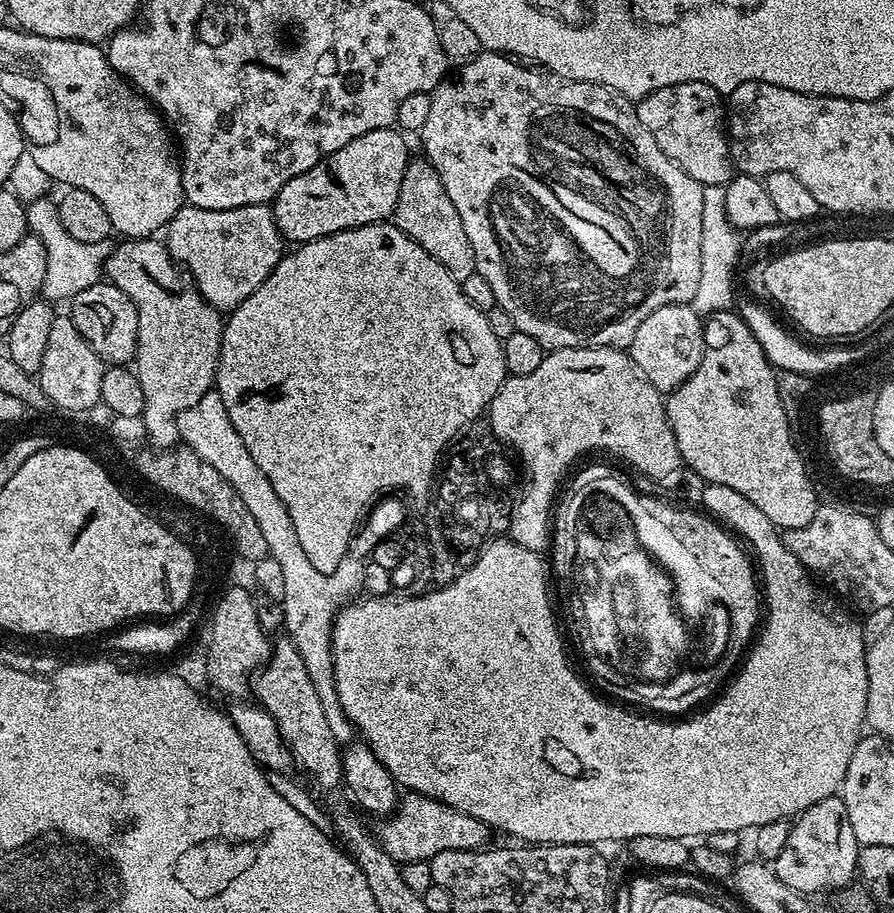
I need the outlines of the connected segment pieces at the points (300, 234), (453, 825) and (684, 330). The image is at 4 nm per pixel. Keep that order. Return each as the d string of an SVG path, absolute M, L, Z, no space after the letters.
M395 127L370 130L370 134L354 138L354 142L346 142L342 150L334 150L306 174L290 178L270 204L285 241L299 246L347 228L387 221L396 211L402 174L406 174L410 159L403 138Z
M408 794L397 803L395 812L383 821L384 824L378 832L378 843L390 858L394 858L399 865L418 862L419 860L431 861L434 854L442 854L442 850L474 850L483 848L489 843L490 829L478 818L470 818L470 814L462 814L442 802L438 802L429 796L417 796Z
M691 304L662 306L662 310L654 310L654 314L650 314L650 318L644 319L642 326L638 326L638 330L634 330L634 338L626 351L632 357L632 363L635 364L636 369L660 393L670 393L678 386L682 386L682 382L686 382L686 378L690 378L690 374L694 374L694 370L698 370L698 366L702 362L704 357L704 326L702 317L692 309Z

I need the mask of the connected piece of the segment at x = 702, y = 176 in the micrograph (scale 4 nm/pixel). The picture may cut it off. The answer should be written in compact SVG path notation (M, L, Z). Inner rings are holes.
M682 82L674 86L662 86L648 96L644 96L636 104L638 118L642 118L642 126L654 134L654 142L672 159L690 178L705 186L723 186L734 175L728 151L728 133L726 131L726 100L714 86L706 86L706 82Z

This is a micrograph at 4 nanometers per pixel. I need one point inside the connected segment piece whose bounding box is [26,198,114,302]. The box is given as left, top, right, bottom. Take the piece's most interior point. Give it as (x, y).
(71, 266)

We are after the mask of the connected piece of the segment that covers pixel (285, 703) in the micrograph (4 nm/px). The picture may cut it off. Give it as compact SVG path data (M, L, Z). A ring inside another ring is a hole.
M292 639L275 641L271 656L255 677L254 696L255 692L260 699L257 700L259 707L267 710L274 718L282 738L292 749L297 765L316 776L318 787L339 789L344 774L340 765L342 748L337 744L334 734L330 734L322 702L318 702L318 690L314 690L314 682L310 682L310 674L306 674L306 662L302 662L302 654L298 654Z

